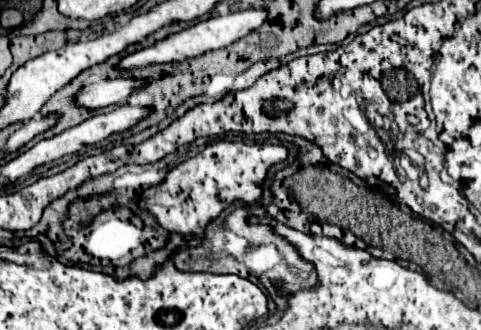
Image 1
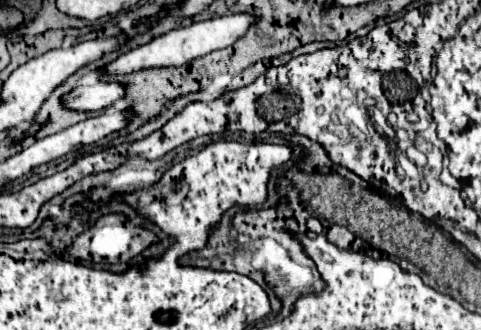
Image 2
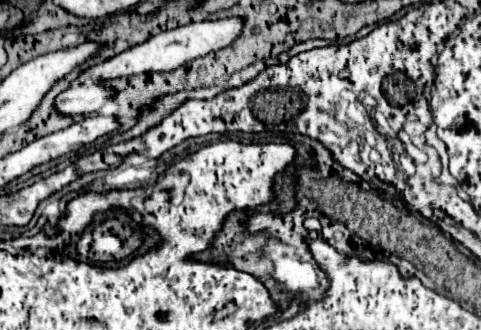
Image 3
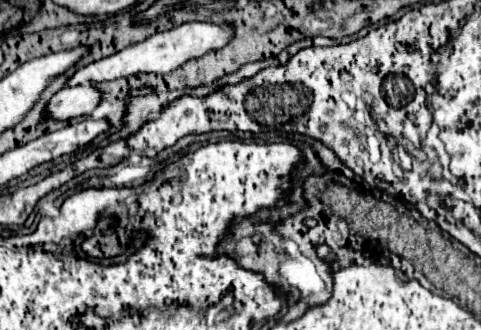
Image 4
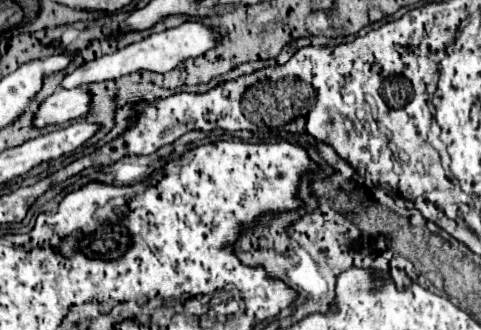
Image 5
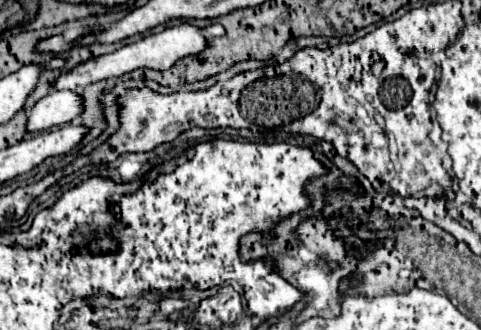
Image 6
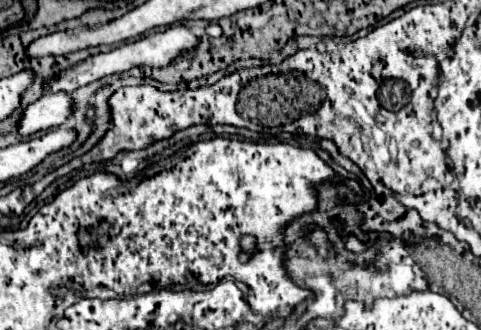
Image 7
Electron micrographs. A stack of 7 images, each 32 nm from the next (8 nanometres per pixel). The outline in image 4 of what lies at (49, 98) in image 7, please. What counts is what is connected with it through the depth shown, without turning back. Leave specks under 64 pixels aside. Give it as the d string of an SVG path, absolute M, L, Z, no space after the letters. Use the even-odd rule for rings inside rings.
M86 82L82 86L62 88L48 104L46 112L48 118L54 120L72 120L78 116L90 116L96 106L102 102L102 94L92 82Z

